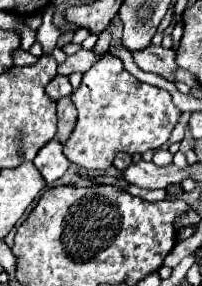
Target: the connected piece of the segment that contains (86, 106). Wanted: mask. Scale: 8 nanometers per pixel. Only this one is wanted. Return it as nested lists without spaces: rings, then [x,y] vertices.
[[[105,54],[83,74],[81,86],[71,94],[71,100],[79,116],[63,152],[73,164],[87,170],[105,170],[111,166],[115,152],[143,154],[167,144],[181,116],[167,90],[139,82],[113,54]]]

